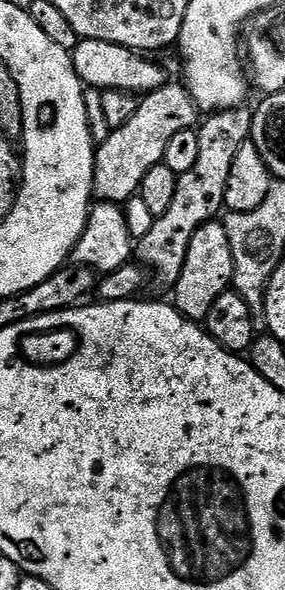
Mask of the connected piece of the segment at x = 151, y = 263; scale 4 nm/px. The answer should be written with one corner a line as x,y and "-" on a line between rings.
240,108
220,110
202,119
198,127
201,153
197,156
197,164
193,164
189,172
179,175
177,196
173,196
169,212
154,219
150,223
152,226
148,228
147,235
145,230
137,242
138,261
149,268
153,282
157,285
174,287
189,256
189,243
193,240
193,232
197,232
197,228
201,228
206,222
216,221
224,213
225,188
229,184
229,172
233,169
233,160
241,144
248,142
251,137
252,117
250,109

